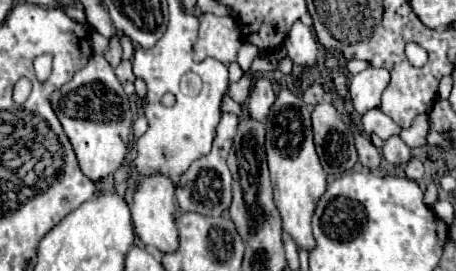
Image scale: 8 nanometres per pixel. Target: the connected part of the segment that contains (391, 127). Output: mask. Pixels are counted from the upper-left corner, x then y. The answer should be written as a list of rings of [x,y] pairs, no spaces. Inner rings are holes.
[[[375,110],[375,112],[367,112],[363,118],[361,118],[361,124],[363,124],[363,132],[365,134],[375,134],[383,140],[399,134],[399,126],[395,126],[395,122],[385,116],[381,110]],[[375,124],[375,126],[373,126]]]

